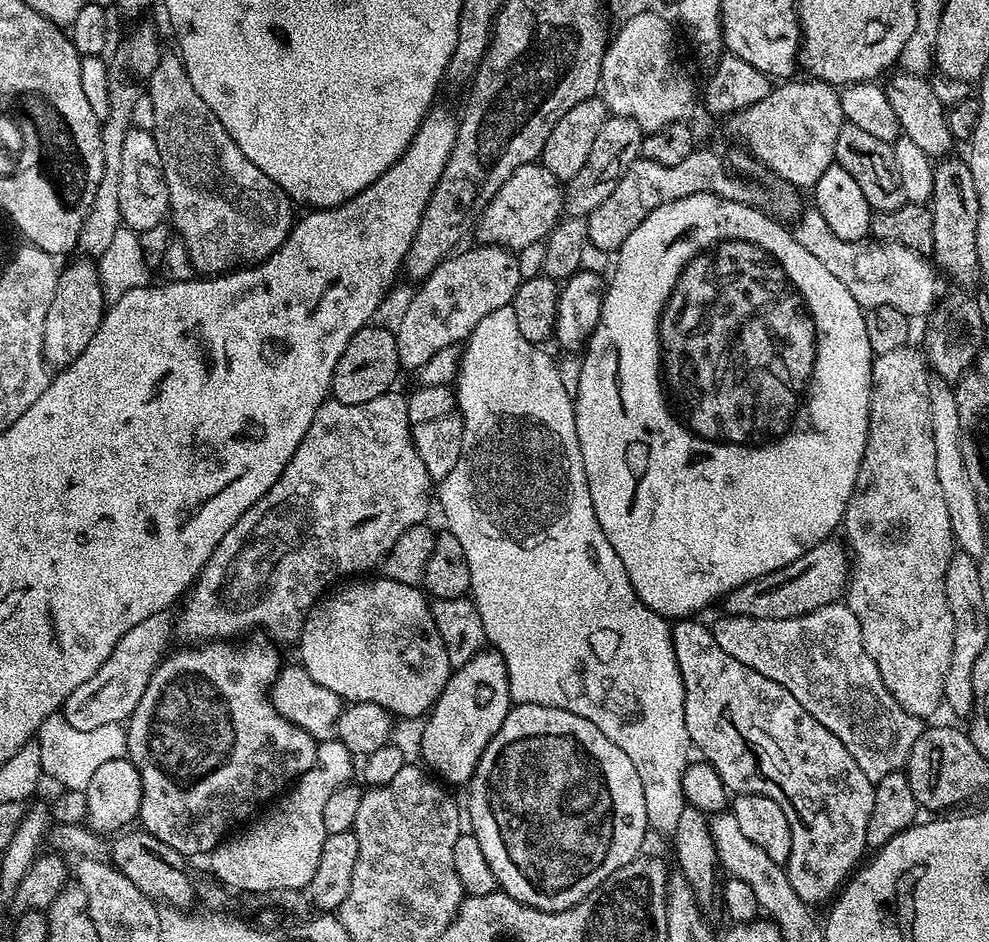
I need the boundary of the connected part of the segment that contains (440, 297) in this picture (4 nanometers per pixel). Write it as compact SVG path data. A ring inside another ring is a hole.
M477 243L475 247L449 254L417 287L420 289L405 306L400 325L394 328L401 369L424 368L438 350L467 341L486 314L511 305L521 282L516 252L496 244Z

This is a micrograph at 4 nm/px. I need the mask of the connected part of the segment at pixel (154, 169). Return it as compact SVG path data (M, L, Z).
M135 126L122 138L122 170L118 178L118 210L123 227L137 234L152 232L169 219L168 191L162 170L162 154L154 142L151 131Z

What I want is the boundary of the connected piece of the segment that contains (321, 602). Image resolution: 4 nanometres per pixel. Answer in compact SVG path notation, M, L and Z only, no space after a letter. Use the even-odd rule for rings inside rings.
M372 578L345 583L348 584L345 588L337 587L317 600L300 632L299 663L318 686L334 690L341 701L353 704L374 702L396 718L423 717L436 703L454 671L446 646L442 646L442 634L438 634L438 626L434 626L429 597L414 584L383 578L368 579Z

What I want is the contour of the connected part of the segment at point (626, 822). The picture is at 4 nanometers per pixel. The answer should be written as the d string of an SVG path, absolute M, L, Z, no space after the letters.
M541 704L509 708L498 734L482 750L466 791L466 816L472 819L470 832L478 838L482 855L494 870L499 891L543 912L561 912L582 902L614 870L641 855L644 835L650 832L646 794L636 764L594 722L586 722L570 710Z

